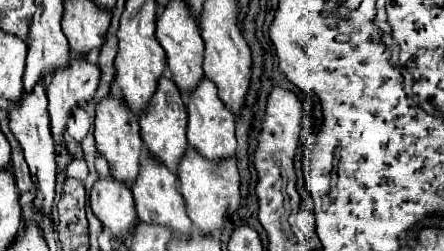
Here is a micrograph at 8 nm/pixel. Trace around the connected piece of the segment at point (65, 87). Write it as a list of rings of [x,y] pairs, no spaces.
[[[77,58],[71,60],[71,68],[57,72],[47,86],[49,100],[49,116],[51,116],[51,134],[53,138],[65,146],[65,130],[69,116],[75,108],[85,106],[93,100],[99,84],[99,68],[89,60]]]

